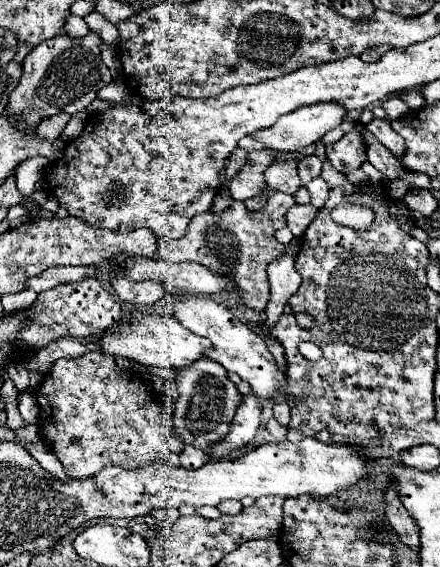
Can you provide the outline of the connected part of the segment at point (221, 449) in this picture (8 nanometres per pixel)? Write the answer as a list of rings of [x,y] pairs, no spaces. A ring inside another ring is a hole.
[[[248,393],[244,395],[240,411],[236,411],[236,415],[234,415],[230,433],[210,447],[210,451],[208,451],[210,459],[218,461],[220,457],[226,457],[234,451],[242,451],[252,441],[260,424],[261,408],[256,397],[252,393]]]

